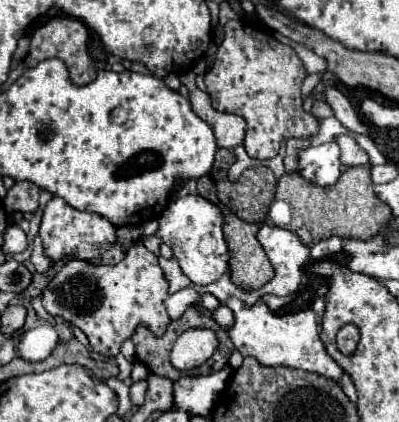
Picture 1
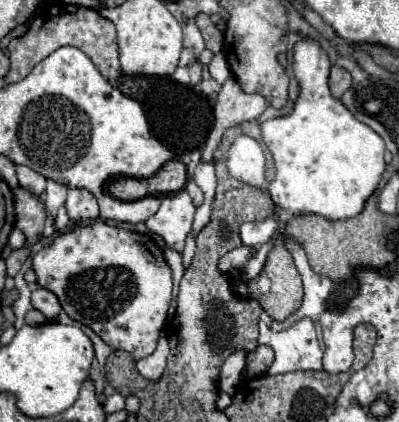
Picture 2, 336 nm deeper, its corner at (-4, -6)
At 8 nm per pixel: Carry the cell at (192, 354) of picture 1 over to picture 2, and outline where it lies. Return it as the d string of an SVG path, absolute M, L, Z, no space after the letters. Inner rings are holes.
M162 330L157 343L156 352L136 362L138 372L140 372L144 378L148 378L148 380L158 380L165 371L169 354L168 334L165 330Z

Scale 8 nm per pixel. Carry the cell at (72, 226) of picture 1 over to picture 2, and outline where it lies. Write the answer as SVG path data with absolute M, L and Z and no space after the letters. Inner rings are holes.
M78 188L68 190L66 210L72 222L84 222L84 220L98 218L98 202L88 190L78 190Z

